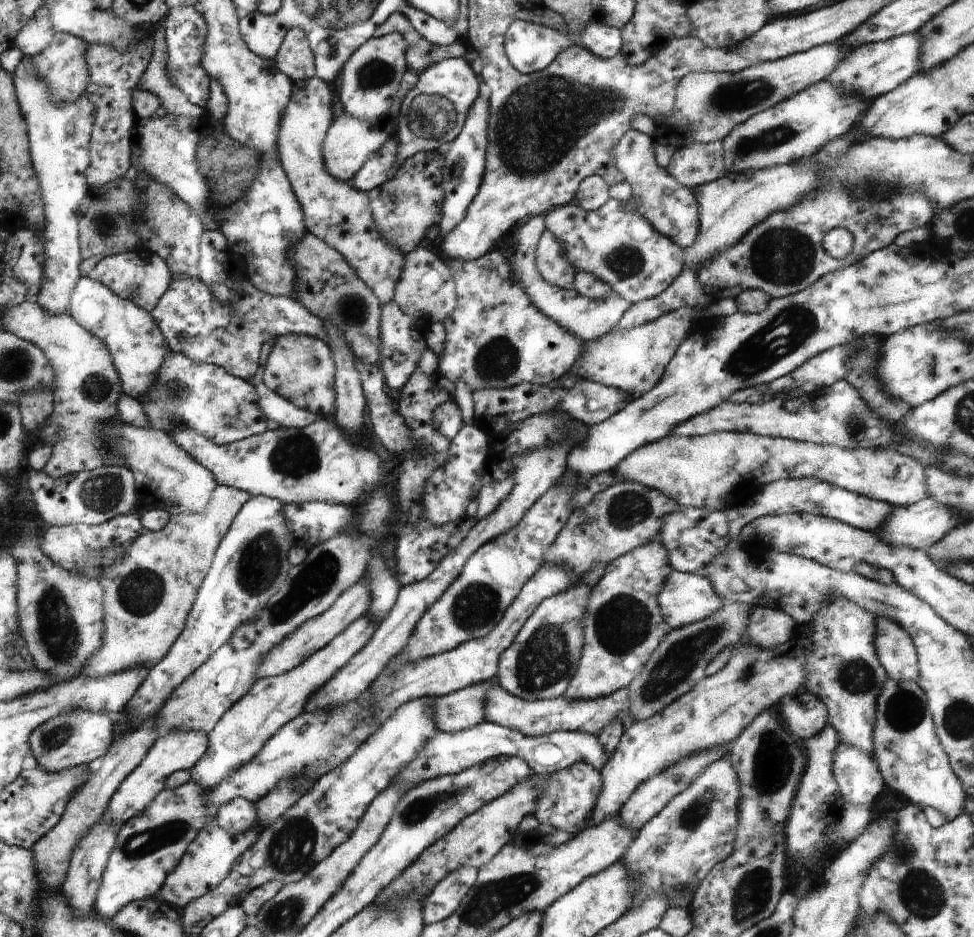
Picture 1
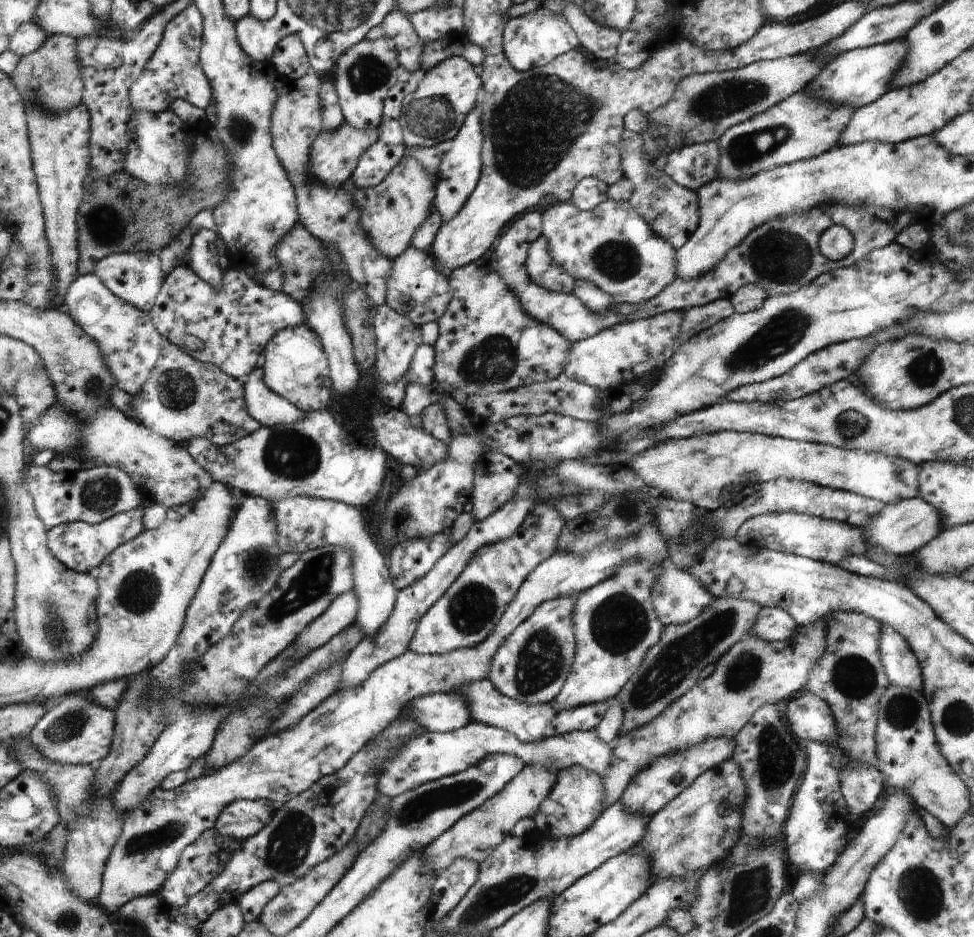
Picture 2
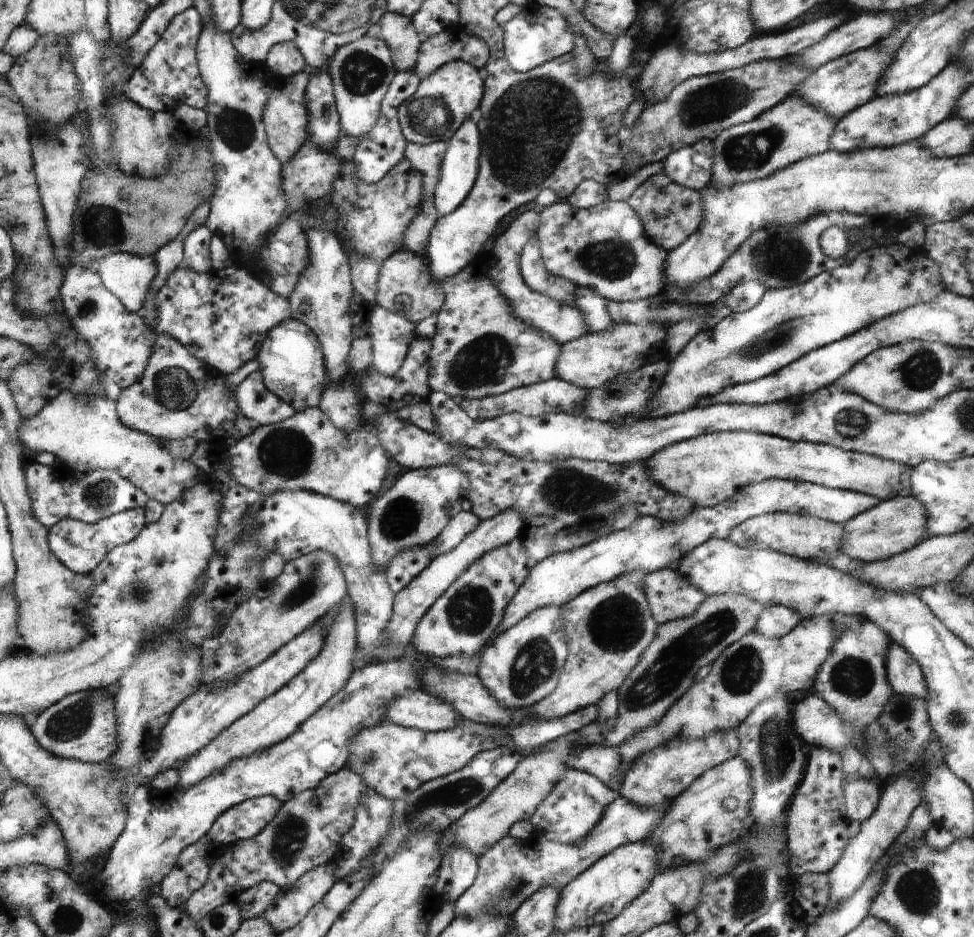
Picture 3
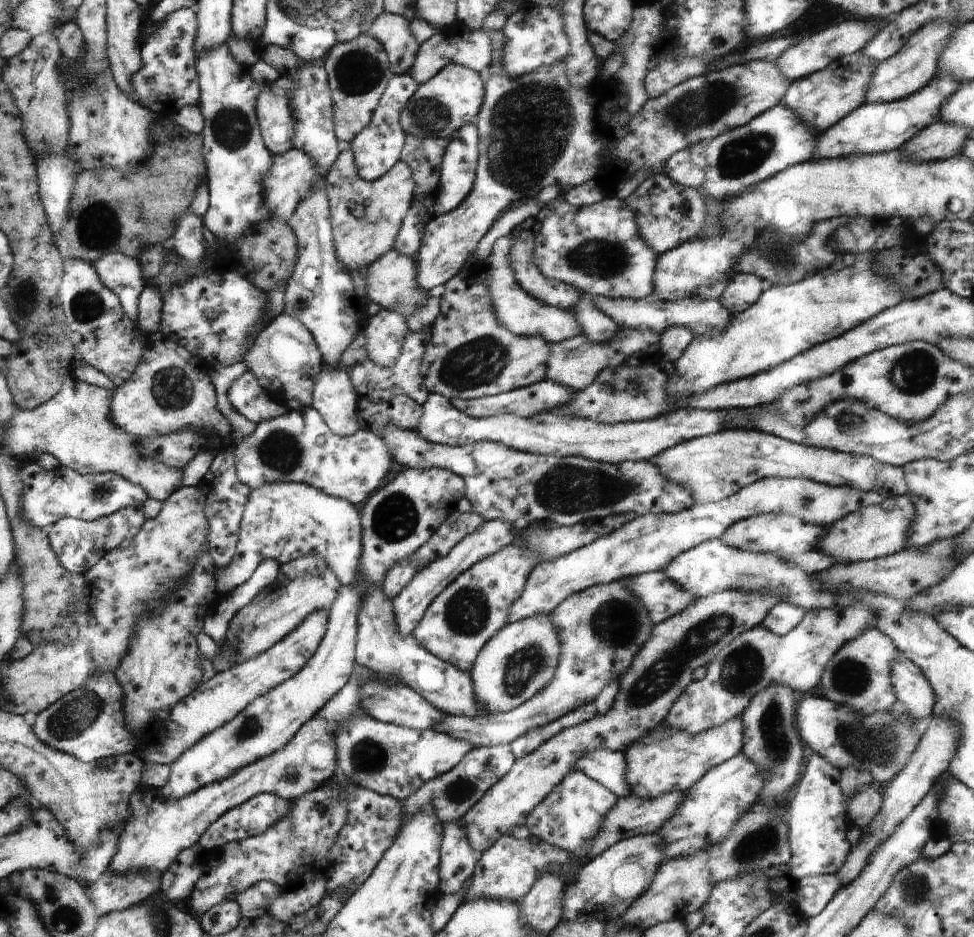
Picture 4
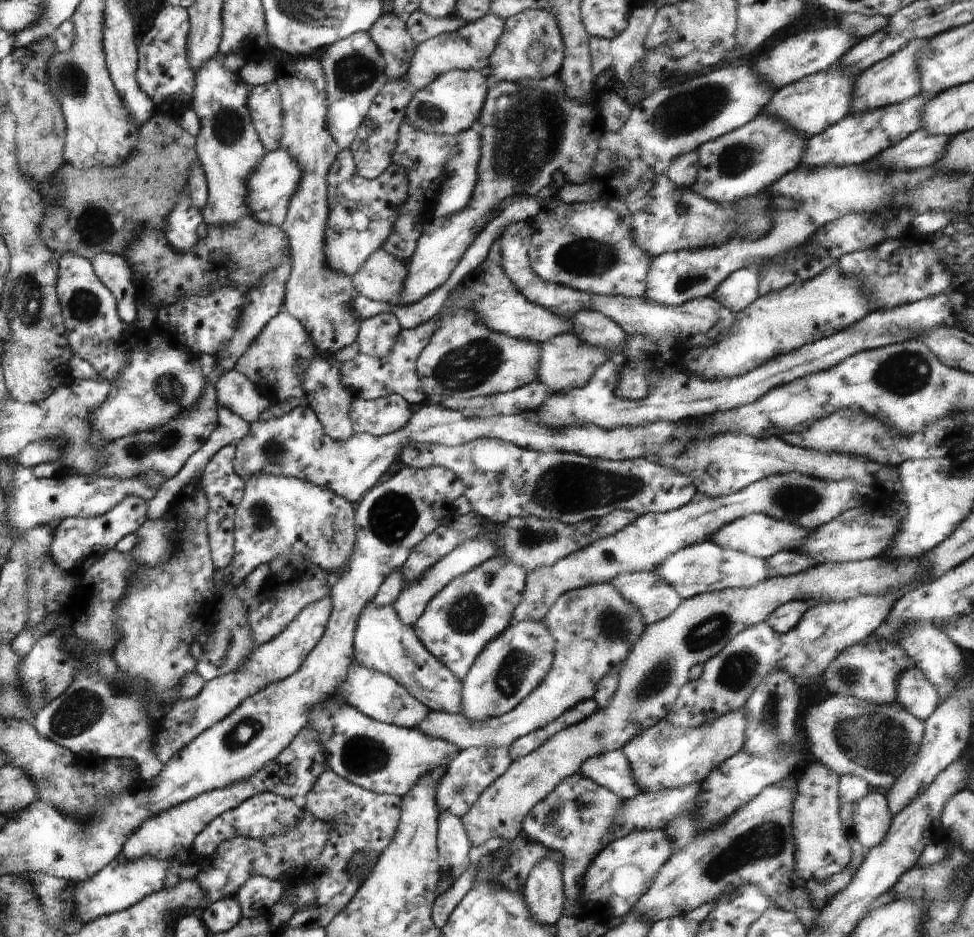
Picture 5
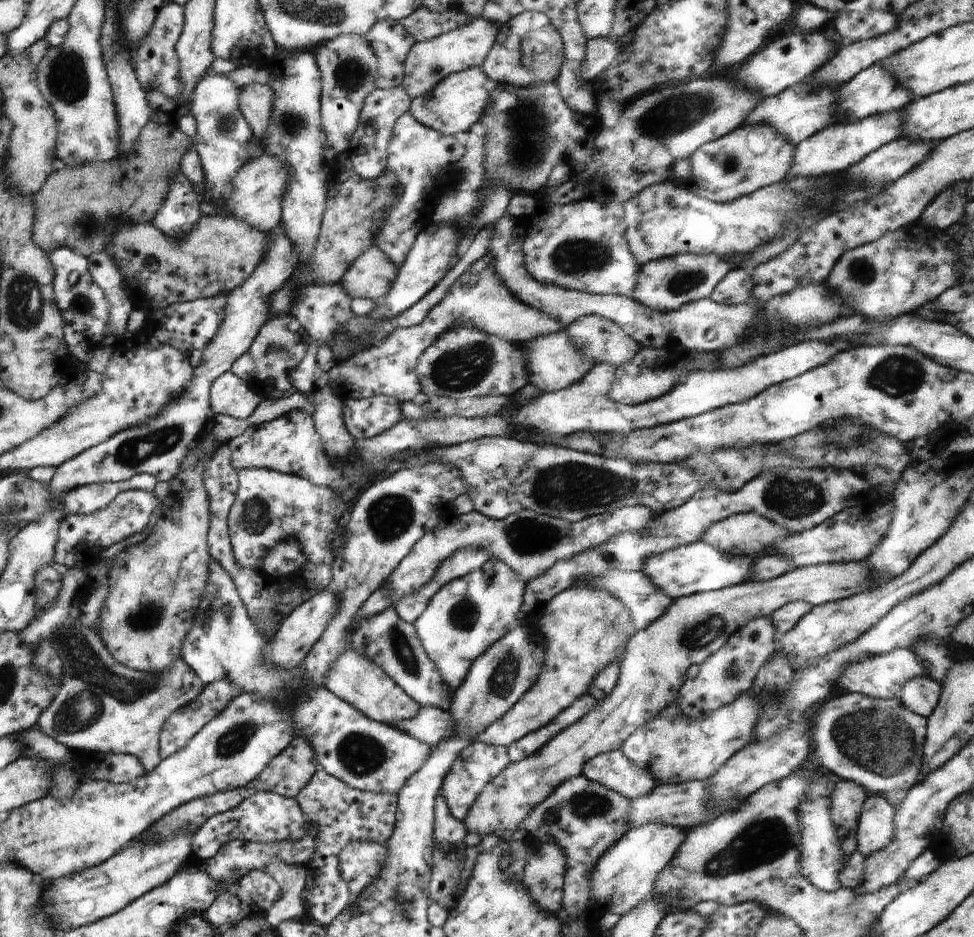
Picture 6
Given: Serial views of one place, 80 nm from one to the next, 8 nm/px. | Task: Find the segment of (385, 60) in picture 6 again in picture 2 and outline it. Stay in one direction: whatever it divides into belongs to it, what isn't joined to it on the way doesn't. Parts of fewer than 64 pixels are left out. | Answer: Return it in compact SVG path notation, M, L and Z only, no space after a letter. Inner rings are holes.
M392 9L368 34L368 38L372 40L386 37L391 38L397 45L402 70L417 71L421 66L420 56L424 42L400 9Z

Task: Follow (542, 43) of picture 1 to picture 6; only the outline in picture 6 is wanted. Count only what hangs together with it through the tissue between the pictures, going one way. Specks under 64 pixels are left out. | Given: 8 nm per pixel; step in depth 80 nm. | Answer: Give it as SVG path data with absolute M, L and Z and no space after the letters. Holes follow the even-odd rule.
M526 11L500 26L497 43L490 50L481 70L489 75L491 81L518 88L528 88L528 86L544 84L544 82L550 82L550 80L555 81L559 76L562 64L564 64L563 41L556 28L551 24L550 18L544 13Z

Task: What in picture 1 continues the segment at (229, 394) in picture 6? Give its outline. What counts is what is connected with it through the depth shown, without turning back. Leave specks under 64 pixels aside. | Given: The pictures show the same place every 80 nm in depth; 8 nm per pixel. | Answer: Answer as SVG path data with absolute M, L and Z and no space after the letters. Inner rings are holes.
M260 366L250 379L259 396L259 405L269 422L277 422L280 427L304 429L322 418L309 410L298 407L289 399L282 398L277 392L270 390L263 381L264 366Z

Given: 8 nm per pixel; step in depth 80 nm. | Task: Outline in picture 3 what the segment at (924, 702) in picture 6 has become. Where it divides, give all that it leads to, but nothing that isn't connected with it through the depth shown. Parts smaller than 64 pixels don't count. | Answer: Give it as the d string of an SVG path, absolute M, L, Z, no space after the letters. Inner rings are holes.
M890 642L886 670L894 693L927 700L927 681L921 666L898 643Z

